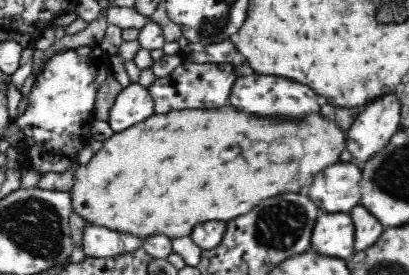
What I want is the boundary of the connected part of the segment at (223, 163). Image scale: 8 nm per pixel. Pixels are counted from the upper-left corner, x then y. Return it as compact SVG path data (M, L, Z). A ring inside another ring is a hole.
M220 107L220 111L214 110L174 110L162 115L151 115L143 122L135 123L126 131L113 134L110 139L104 141L103 147L94 155L90 162L84 166L78 166L75 171L75 179L70 196L72 196L73 211L82 217L88 225L104 226L110 230L120 231L124 234L136 235L137 238L148 238L154 233L164 233L171 240L186 237L192 233L192 227L204 221L228 221L238 215L246 215L256 207L260 201L280 195L280 193L296 193L302 187L310 185L314 175L322 169L330 167L332 163L340 161L340 153L346 149L346 135L334 121L324 119L322 115L308 115L304 123L280 123L280 119L252 119L252 115L244 115L242 111L236 111L234 107Z

